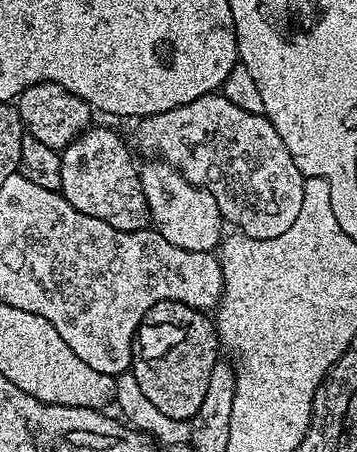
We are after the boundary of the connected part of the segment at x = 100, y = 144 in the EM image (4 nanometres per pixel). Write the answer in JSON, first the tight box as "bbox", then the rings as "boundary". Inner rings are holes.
{"bbox":[60,126,149,232],"boundary":[[[89,126],[60,152],[60,195],[74,206],[74,210],[82,210],[82,214],[90,214],[90,218],[98,218],[114,226],[114,230],[137,232],[149,227],[148,203],[146,194],[142,194],[137,161],[132,161],[123,138],[114,129],[96,127]]]}

